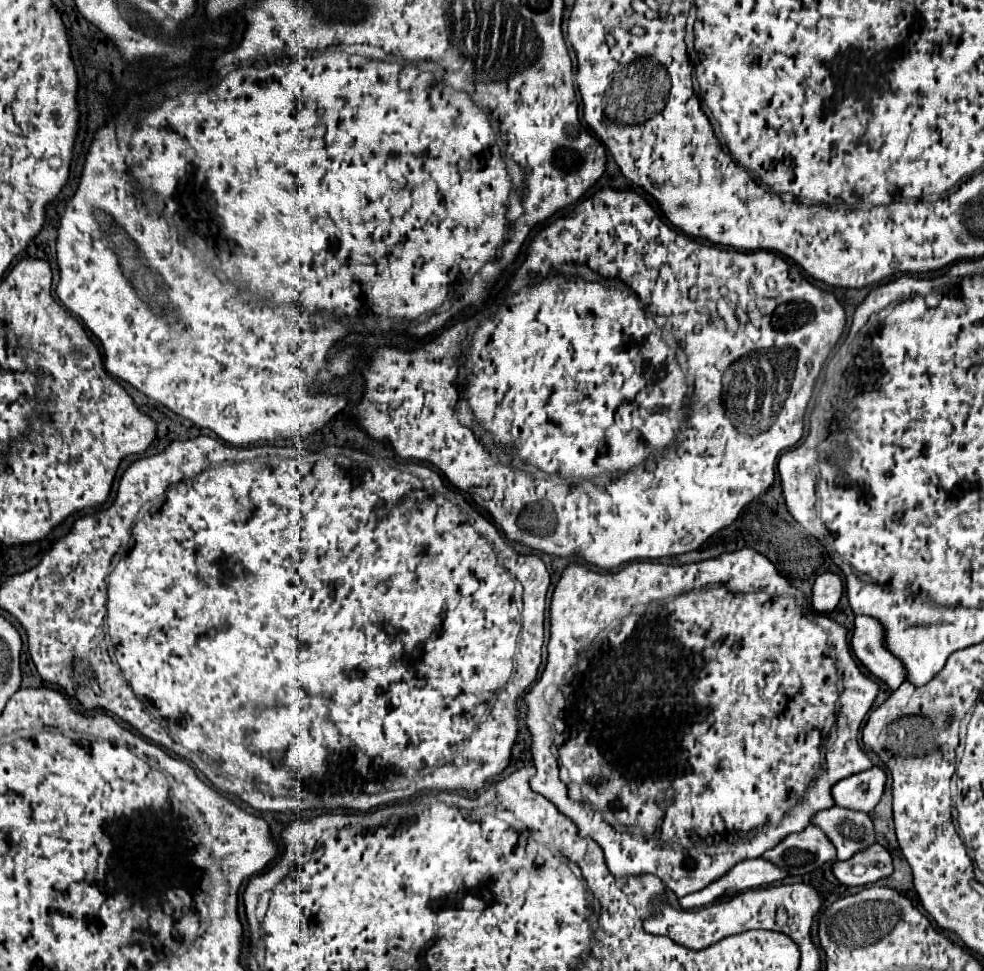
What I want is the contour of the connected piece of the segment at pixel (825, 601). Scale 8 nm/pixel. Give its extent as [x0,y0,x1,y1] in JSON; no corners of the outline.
[811,572,843,612]

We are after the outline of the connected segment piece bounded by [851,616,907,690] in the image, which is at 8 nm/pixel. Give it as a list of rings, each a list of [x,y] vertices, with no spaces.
[[[871,616],[855,618],[855,632],[851,638],[851,648],[863,666],[883,680],[891,690],[897,690],[907,678],[903,662],[885,648],[883,624]]]

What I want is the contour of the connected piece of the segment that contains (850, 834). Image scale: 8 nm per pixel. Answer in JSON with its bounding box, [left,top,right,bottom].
[813,806,877,860]

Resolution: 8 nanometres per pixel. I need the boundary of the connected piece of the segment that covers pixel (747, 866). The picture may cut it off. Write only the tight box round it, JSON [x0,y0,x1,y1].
[679,858,789,910]

